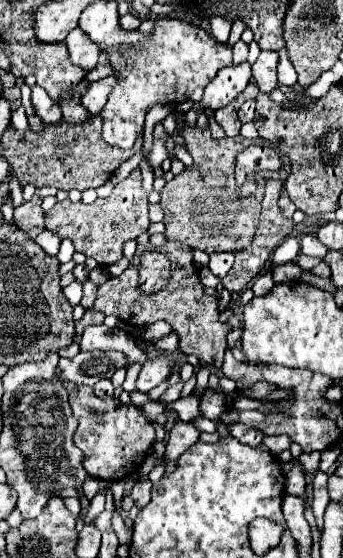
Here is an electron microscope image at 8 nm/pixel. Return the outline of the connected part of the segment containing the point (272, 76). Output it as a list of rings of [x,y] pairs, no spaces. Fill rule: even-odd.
[[[261,51],[257,61],[253,63],[253,79],[259,85],[261,93],[271,93],[279,85],[277,63],[279,63],[279,53],[275,51]]]

